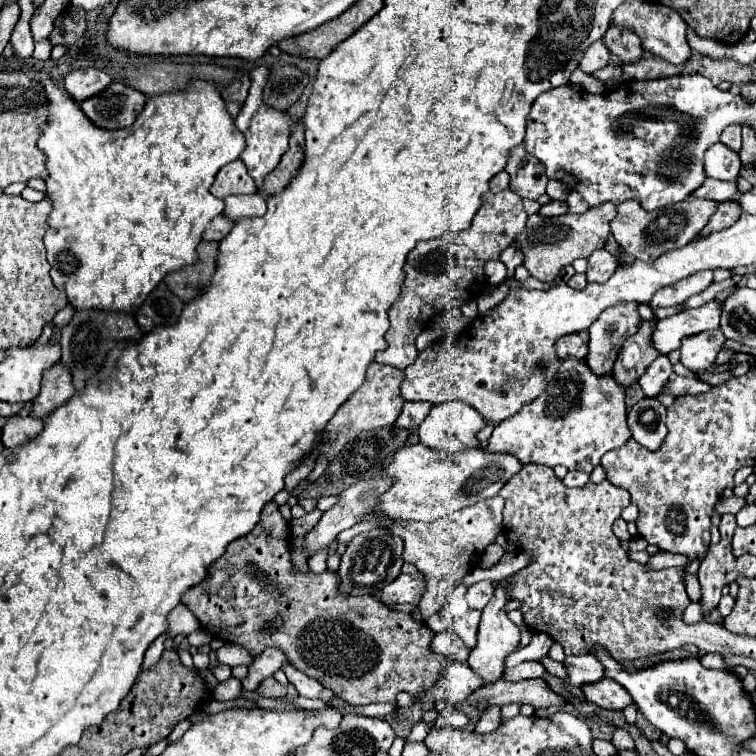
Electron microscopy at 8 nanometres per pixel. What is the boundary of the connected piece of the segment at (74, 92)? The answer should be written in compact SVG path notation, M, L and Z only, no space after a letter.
M85 67L85 69L75 69L71 71L65 79L65 89L67 93L77 101L85 101L85 99L91 99L95 97L97 93L101 93L109 83L111 83L111 77L101 71L101 69L95 69L95 67Z

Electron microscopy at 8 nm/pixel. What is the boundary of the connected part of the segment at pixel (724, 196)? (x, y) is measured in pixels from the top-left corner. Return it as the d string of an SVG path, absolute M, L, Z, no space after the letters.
M705 181L705 185L701 185L701 189L691 193L691 197L715 199L717 203L733 201L733 197L737 197L737 185L735 181Z

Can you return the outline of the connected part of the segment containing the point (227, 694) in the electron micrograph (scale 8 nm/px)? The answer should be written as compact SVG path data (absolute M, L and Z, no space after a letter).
M231 677L231 679L219 683L219 685L213 689L213 699L217 699L217 701L233 701L233 699L241 697L241 693L243 693L241 681L235 679L235 677Z

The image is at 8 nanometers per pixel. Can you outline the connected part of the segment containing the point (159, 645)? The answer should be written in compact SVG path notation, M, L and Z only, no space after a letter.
M165 631L163 635L159 635L159 637L149 645L149 649L147 649L147 653L145 653L143 669L151 667L151 665L155 665L155 663L159 661L159 657L161 657L161 653L163 653L163 649L165 649L165 641L167 641L167 637L169 637L169 633Z

